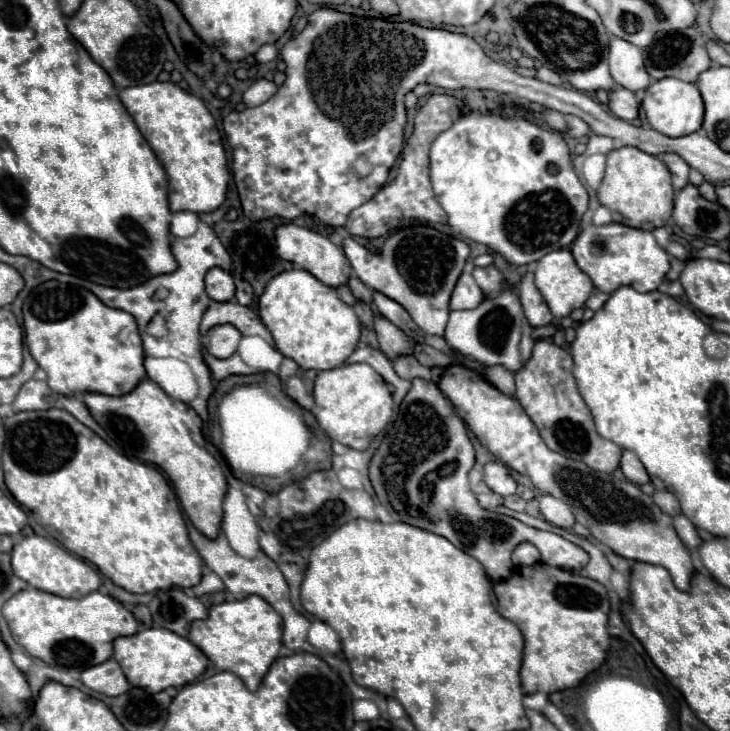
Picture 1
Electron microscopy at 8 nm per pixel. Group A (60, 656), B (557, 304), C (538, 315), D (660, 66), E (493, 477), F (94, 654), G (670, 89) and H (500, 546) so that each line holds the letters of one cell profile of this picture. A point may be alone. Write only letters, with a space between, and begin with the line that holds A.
A F
B
C
D
E
G
H

